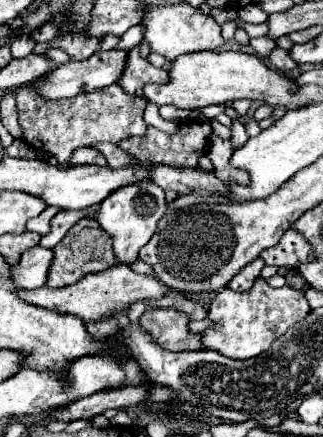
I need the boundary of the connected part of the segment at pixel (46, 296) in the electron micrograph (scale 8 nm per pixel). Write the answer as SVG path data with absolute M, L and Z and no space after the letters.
M116 264L114 268L108 268L106 272L94 274L94 276L84 276L78 284L60 288L60 290L50 290L46 286L38 290L20 290L20 298L34 306L44 306L48 310L54 310L58 314L74 314L86 322L100 322L102 318L114 314L114 312L126 312L134 302L138 300L160 300L170 292L166 284L160 280L146 276L146 274L136 274L124 264Z

